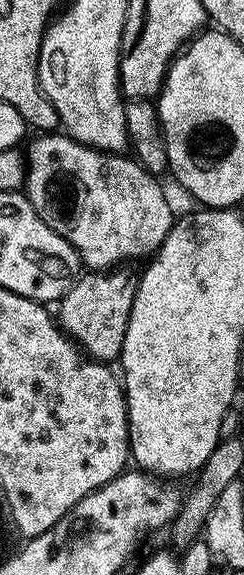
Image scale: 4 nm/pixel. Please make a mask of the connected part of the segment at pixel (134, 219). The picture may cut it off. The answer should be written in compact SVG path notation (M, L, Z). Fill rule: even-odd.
M64 134L36 138L28 141L24 191L35 214L75 246L82 265L89 270L113 270L124 260L152 257L175 219L160 179L125 154L100 152Z

